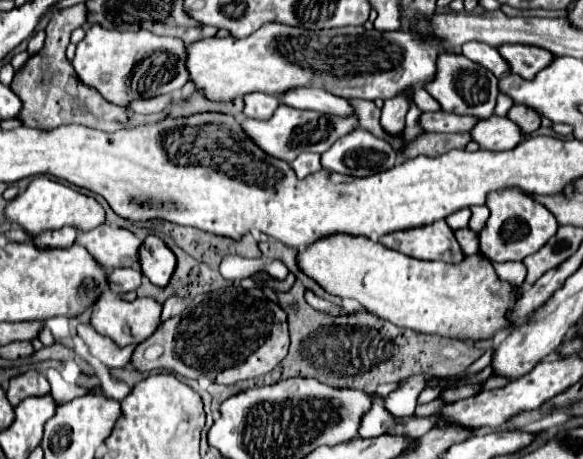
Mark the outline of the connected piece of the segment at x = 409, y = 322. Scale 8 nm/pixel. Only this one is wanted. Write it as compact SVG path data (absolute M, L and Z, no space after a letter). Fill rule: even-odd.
M337 233L337 237L321 237L321 241L315 241L315 245L309 245L309 249L299 253L297 265L309 279L319 283L327 293L357 299L369 313L387 319L397 327L407 327L421 333L465 341L487 339L493 337L497 331L511 327L505 319L505 311L517 299L513 295L513 287L497 277L493 265L481 253L465 257L457 265L441 261L429 263L387 249L379 241L369 241L367 237L345 237L345 233Z

